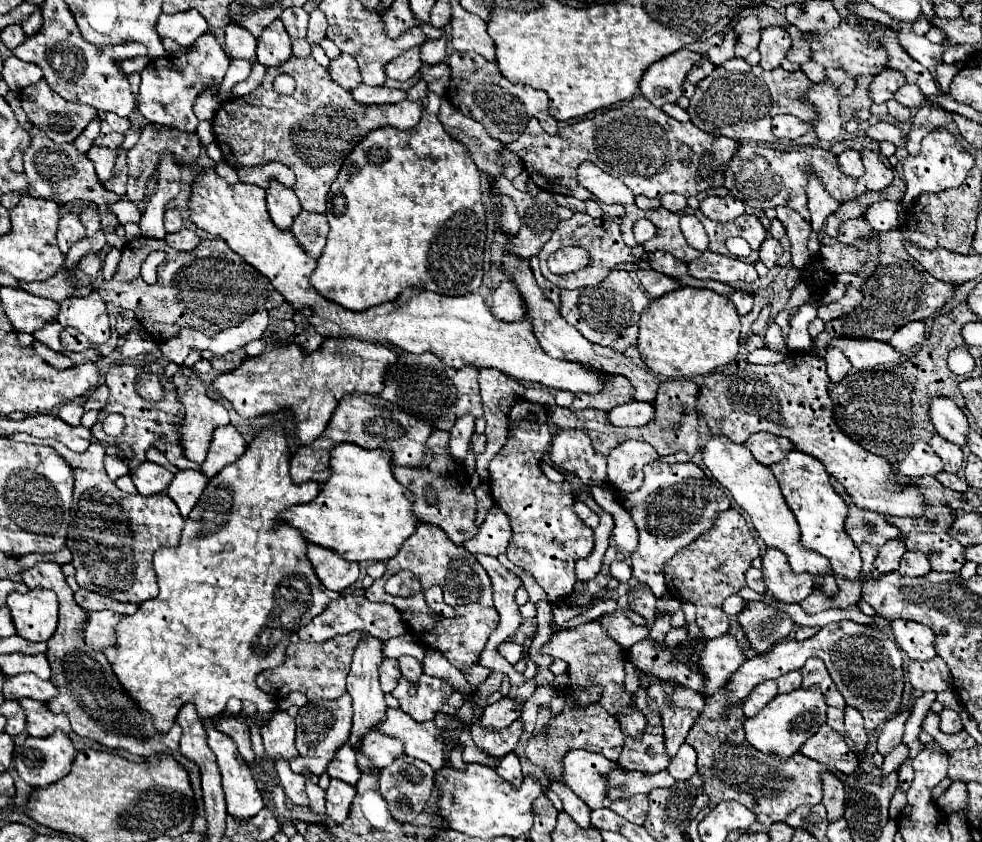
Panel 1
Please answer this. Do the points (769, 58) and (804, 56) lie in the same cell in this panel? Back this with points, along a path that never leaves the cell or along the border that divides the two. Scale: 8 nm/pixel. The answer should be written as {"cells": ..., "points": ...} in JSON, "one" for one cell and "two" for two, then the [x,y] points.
{"cells":"two","points":[[785,58],[786,52],[789,52],[791,46],[790,35],[786,32],[786,29]]}

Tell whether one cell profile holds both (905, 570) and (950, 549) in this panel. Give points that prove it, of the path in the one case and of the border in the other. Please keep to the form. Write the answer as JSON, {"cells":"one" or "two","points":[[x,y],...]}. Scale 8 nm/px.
{"cells":"two","points":[[907,551],[923,552],[924,554],[926,554],[926,556],[928,556],[928,560],[930,561],[932,571]]}

